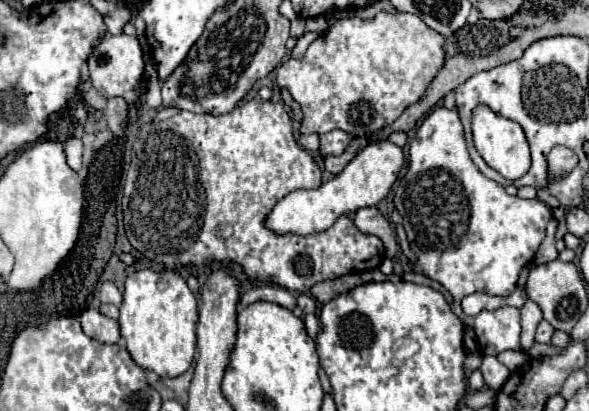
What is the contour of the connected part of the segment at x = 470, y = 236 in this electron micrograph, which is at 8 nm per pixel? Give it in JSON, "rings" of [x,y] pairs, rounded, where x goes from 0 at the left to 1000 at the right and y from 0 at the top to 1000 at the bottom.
{"rings":[[[740,260],[706,319],[696,348],[693,416],[672,445],[669,499],[686,533],[686,557],[699,611],[706,611],[706,635],[699,635],[703,664],[716,664],[744,689],[750,689],[771,723],[767,757],[781,771],[791,796],[808,805],[812,849],[818,864],[846,864],[852,854],[883,849],[883,757],[876,747],[852,747],[842,757],[815,757],[808,771],[795,771],[781,732],[788,718],[825,708],[832,718],[862,723],[879,689],[883,659],[907,630],[917,591],[927,577],[927,547],[937,533],[937,513],[917,484],[883,484],[856,465],[852,450],[822,431],[795,377],[784,299],[778,294],[778,270]]]}

